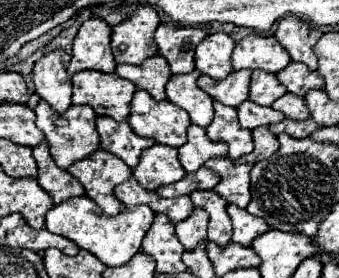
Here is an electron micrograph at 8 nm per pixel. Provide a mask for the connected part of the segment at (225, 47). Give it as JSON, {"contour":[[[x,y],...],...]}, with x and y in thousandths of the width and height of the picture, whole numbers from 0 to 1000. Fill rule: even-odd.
{"contour":[[[655,112],[602,133],[602,147],[578,169],[578,248],[637,291],[667,284],[684,263],[684,176],[690,147]]]}

